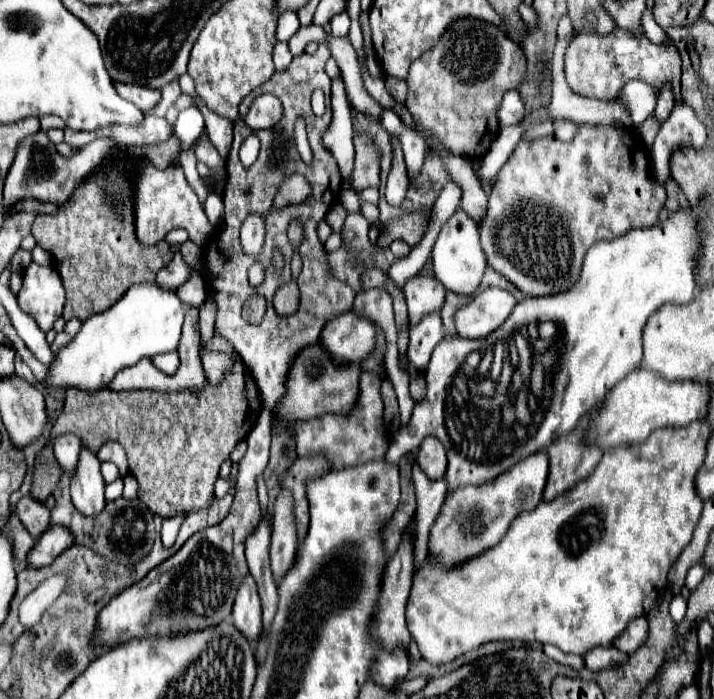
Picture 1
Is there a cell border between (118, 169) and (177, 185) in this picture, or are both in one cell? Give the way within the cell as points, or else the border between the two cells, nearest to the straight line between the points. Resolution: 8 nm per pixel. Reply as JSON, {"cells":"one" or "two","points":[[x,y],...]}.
{"cells":"two","points":[[142,245],[138,241],[135,226],[135,184],[138,167],[145,162],[150,162],[156,169],[165,170],[169,162],[177,161]]}

